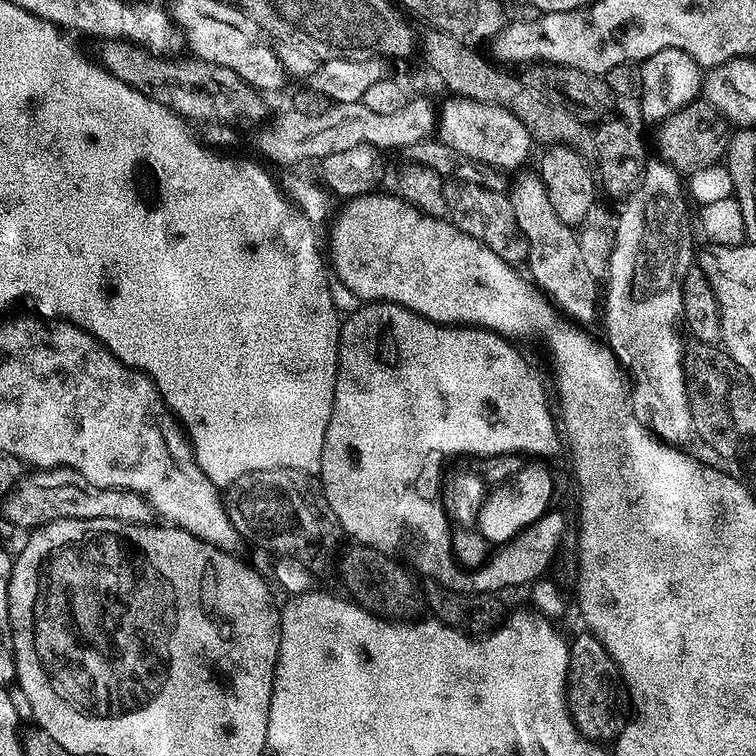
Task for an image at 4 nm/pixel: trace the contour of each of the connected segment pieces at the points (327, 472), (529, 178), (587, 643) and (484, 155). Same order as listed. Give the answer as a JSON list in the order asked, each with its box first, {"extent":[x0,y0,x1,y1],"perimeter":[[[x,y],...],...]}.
[{"extent":[318,302,566,594],"perimeter":[[[368,302],[343,317],[340,325],[340,370],[336,374],[336,389],[334,390],[334,406],[330,414],[330,422],[326,426],[326,442],[322,446],[322,462],[318,469],[320,487],[330,502],[330,510],[338,518],[343,533],[353,536],[357,545],[365,548],[373,548],[382,554],[393,557],[403,562],[409,569],[415,570],[421,577],[429,576],[427,579],[434,584],[441,584],[452,592],[465,594],[496,594],[503,588],[516,588],[519,584],[525,586],[541,579],[551,569],[552,560],[560,546],[566,517],[555,510],[537,518],[528,528],[522,529],[508,543],[499,545],[488,556],[487,560],[477,569],[468,571],[457,563],[452,554],[452,531],[450,517],[444,510],[444,497],[442,495],[442,476],[432,472],[432,452],[440,456],[476,456],[483,458],[487,456],[501,456],[506,452],[529,452],[529,457],[546,458],[552,456],[562,448],[562,432],[558,427],[558,420],[552,417],[548,409],[548,396],[540,385],[534,369],[528,365],[528,360],[519,352],[513,341],[500,336],[496,332],[487,332],[484,328],[469,328],[467,326],[449,326],[447,324],[435,324],[418,314],[414,314],[409,308],[403,308],[397,304],[386,304],[383,302]]]},{"extent":[507,170,598,321],"perimeter":[[[528,170],[515,173],[516,181],[513,184],[511,181],[507,197],[512,204],[520,232],[528,239],[527,271],[536,287],[550,297],[561,313],[579,318],[581,321],[588,320],[592,316],[592,311],[595,308],[597,311],[598,308],[598,280],[590,274],[589,267],[582,258],[580,237],[574,231],[573,225],[564,224],[562,218],[558,218],[558,213],[554,211],[554,206],[546,194],[542,178],[535,171],[524,171]]]},{"extent":[568,634,630,742],"perimeter":[[[583,634],[570,644],[568,654],[568,713],[576,723],[580,734],[593,742],[615,741],[616,737],[624,731],[630,719],[630,697],[628,689],[624,686],[624,680],[620,676],[620,668],[610,658],[606,646],[598,642],[598,638],[591,634]]]},{"extent":[438,94,534,170],"perimeter":[[[452,94],[447,98],[449,100],[438,108],[438,139],[453,154],[465,156],[465,161],[497,170],[516,170],[527,165],[524,163],[528,160],[528,151],[534,148],[534,141],[514,114],[500,105],[474,101],[470,97]]]}]

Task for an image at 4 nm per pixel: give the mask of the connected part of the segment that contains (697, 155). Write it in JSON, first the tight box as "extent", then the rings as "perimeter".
{"extent":[656,98,730,174],"perimeter":[[[697,98],[682,106],[665,120],[659,121],[656,132],[656,148],[659,159],[681,174],[691,174],[706,167],[721,163],[728,151],[730,125],[713,104]]]}

